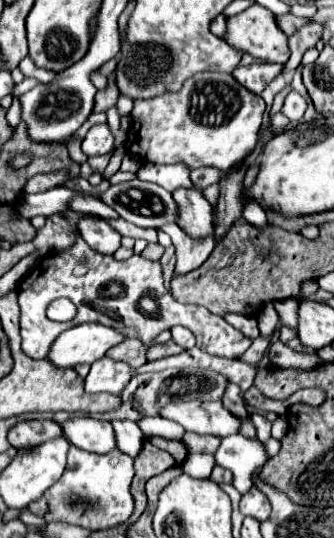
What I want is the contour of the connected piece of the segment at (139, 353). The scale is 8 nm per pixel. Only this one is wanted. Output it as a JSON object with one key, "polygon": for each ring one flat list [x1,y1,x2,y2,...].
{"polygon":[[125,339,125,341,121,341,119,345,111,347,111,349,107,351,107,355,109,355,111,359,125,361,131,369,137,369,137,367,141,367,141,365,147,361,147,359,145,359,145,351,147,351,147,347,145,347,139,339]]}

